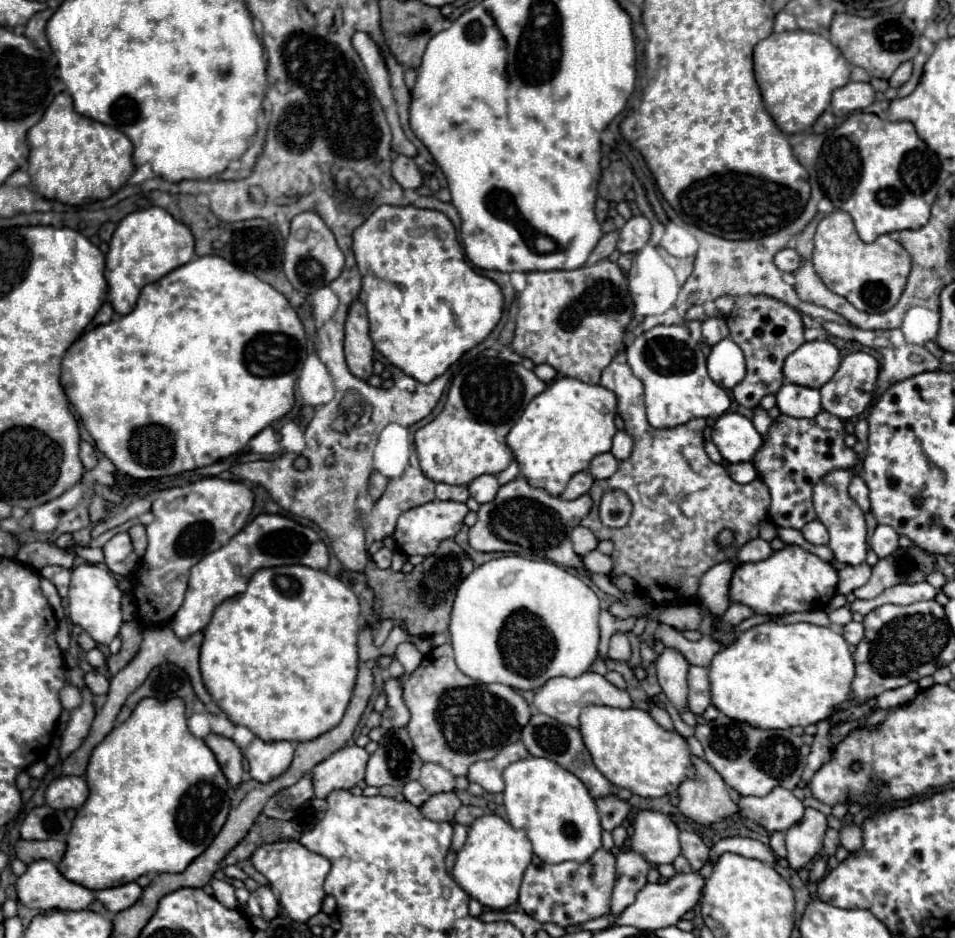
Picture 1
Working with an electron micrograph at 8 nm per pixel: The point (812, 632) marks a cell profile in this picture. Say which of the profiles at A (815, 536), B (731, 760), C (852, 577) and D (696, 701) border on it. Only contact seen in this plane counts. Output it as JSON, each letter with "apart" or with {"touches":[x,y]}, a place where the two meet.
{"A":"apart","B":{"touches":[751,725]},"C":"apart","D":{"touches":[709,686]}}

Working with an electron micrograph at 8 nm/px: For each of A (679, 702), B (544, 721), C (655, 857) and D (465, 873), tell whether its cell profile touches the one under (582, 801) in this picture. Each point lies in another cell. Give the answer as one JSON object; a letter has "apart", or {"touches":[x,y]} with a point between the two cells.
{"A":"apart","B":{"touches":[568,771]},"C":"apart","D":{"touches":[521,830]}}

